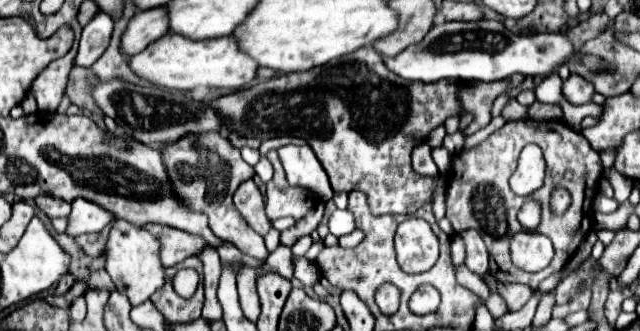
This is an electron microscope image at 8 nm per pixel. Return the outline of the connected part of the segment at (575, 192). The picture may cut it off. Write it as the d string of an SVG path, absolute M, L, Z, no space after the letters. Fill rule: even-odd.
M561 120L507 122L503 128L493 132L483 144L477 144L475 148L463 148L459 154L453 156L449 188L445 196L447 218L453 224L453 230L457 234L469 228L475 228L481 234L489 250L489 272L497 282L507 284L507 282L517 280L519 284L525 284L537 290L541 280L545 280L551 272L561 270L571 260L571 256L581 246L583 238L589 234L591 216L593 216L593 198L599 190L601 174L603 174L603 164L601 164L599 154L587 144L583 134L563 124ZM527 144L537 144L543 151L545 164L547 164L544 184L535 192L535 198L543 204L539 232L543 232L545 236L555 236L555 260L543 272L527 274L519 270L519 278L517 278L517 268L511 262L509 244L511 244L511 236L523 230L517 222L517 212L523 206L525 198L511 192L509 178L515 172L519 152ZM557 188L565 188L571 194L571 206L561 216L557 216L551 210L551 194Z

